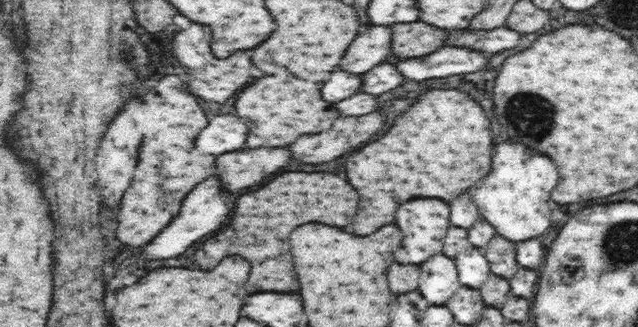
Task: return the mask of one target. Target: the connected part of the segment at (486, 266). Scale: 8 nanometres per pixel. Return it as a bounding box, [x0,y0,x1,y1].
[455,247,491,289]

